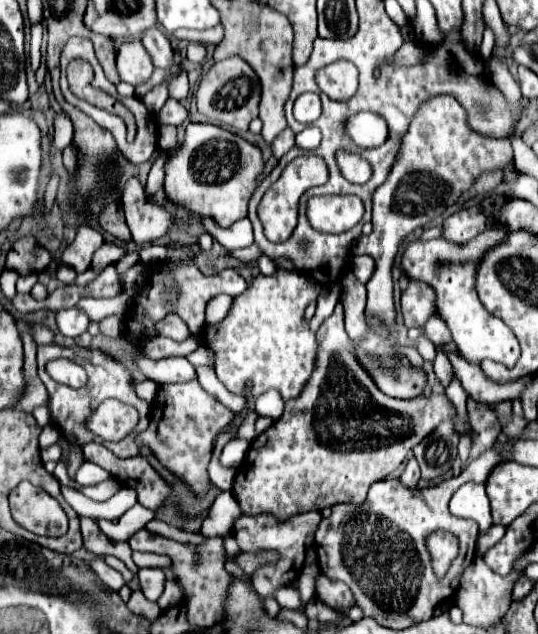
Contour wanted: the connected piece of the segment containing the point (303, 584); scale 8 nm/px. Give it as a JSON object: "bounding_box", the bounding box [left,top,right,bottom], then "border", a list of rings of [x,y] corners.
{"bounding_box":[298,564,320,604],"border":[[[316,564],[306,566],[306,568],[300,572],[300,586],[298,586],[298,592],[300,592],[302,604],[306,604],[306,602],[314,596],[314,576],[316,576],[316,572],[320,572],[320,568],[318,568]]]}

